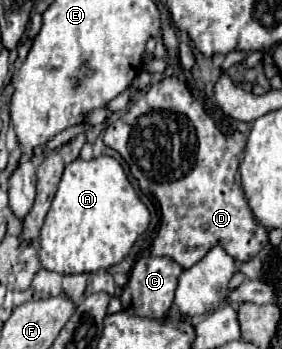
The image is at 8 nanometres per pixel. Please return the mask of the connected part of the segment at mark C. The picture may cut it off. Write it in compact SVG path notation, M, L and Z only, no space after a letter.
M145 252L135 262L135 266L129 274L129 282L123 288L123 294L119 298L125 312L137 314L137 316L147 316L147 318L163 318L173 304L179 274L181 274L181 266L175 260L171 260L167 256L151 256L149 252Z

